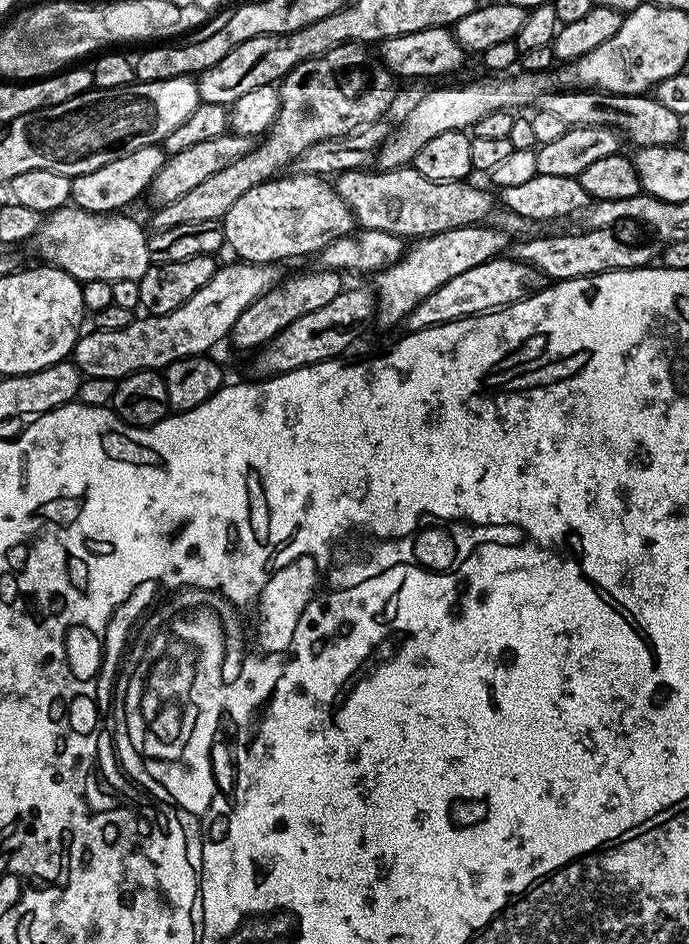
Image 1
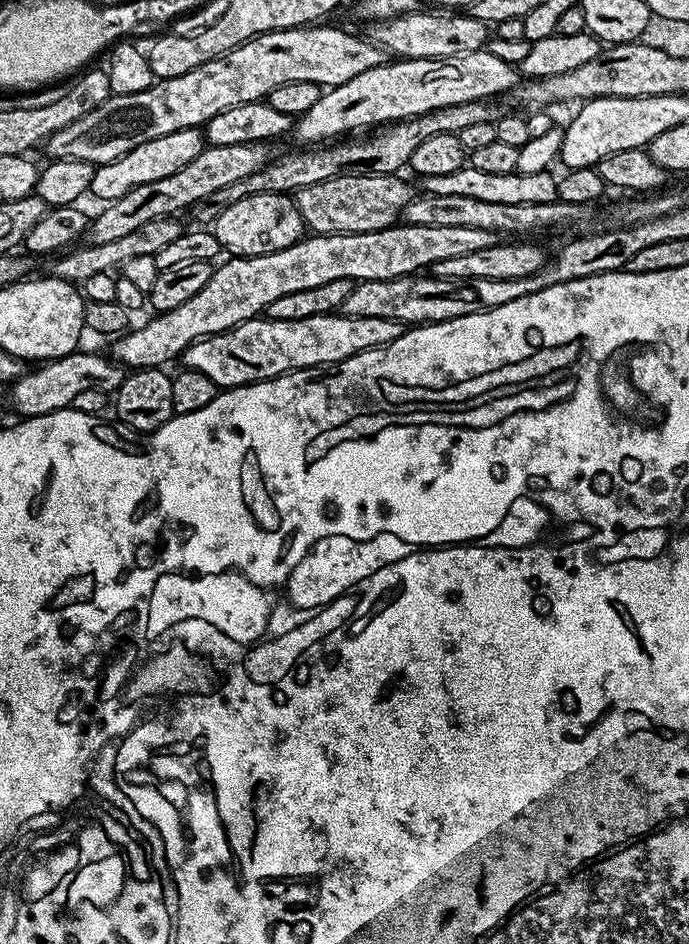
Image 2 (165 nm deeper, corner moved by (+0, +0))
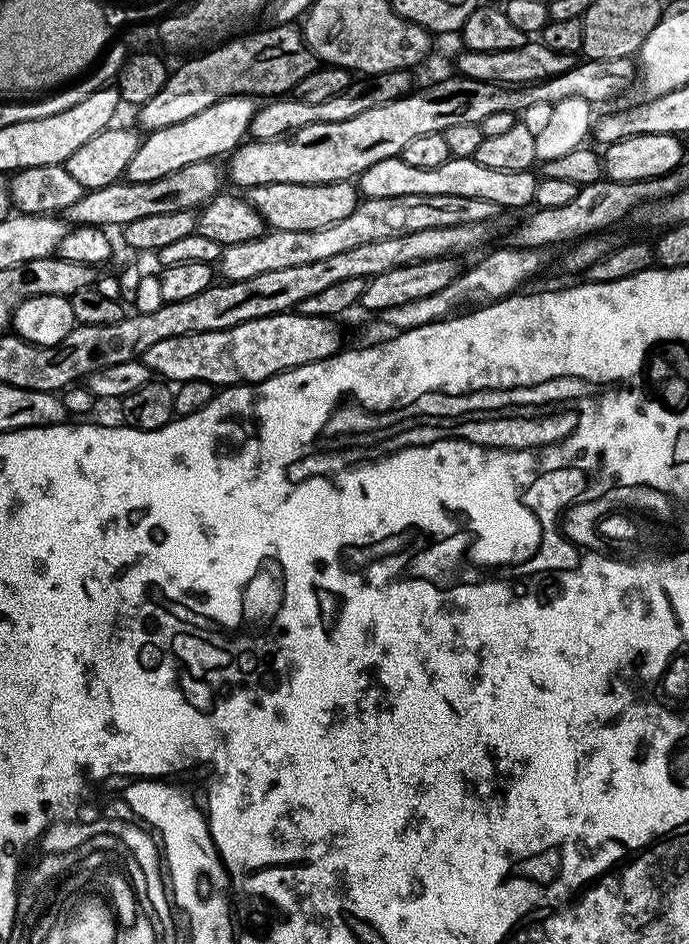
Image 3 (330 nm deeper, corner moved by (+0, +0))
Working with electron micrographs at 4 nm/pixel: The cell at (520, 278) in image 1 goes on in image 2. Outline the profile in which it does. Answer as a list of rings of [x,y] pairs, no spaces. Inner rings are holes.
[[[321,314],[301,320],[257,318],[247,320],[246,323],[231,328],[228,332],[219,332],[195,340],[184,351],[182,363],[187,371],[206,374],[206,378],[213,380],[221,389],[241,388],[243,384],[254,384],[257,380],[273,380],[275,376],[283,376],[285,372],[294,372],[297,368],[318,368],[336,364],[339,360],[345,360],[371,348],[385,348],[390,342],[397,340],[404,331],[405,325],[399,320],[390,318],[366,318],[343,314]]]

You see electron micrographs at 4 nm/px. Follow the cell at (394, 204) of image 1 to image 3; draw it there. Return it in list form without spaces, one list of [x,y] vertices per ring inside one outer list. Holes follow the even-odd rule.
[[[343,180],[325,184],[274,182],[247,189],[246,199],[250,206],[254,206],[254,210],[258,210],[258,214],[269,229],[281,232],[282,230],[322,230],[326,226],[334,226],[334,222],[342,222],[342,218],[354,214],[356,205],[360,203],[362,197],[353,181]]]

